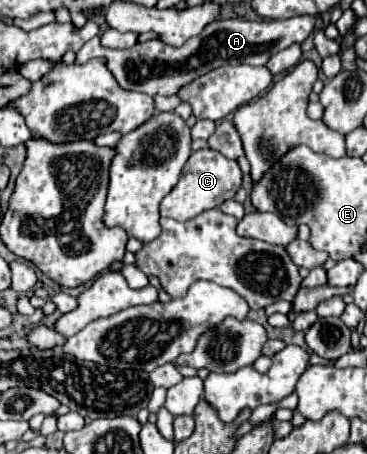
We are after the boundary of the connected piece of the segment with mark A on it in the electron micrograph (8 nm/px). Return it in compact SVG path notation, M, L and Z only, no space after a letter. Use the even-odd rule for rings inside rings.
M294 16L288 20L262 20L262 22L248 22L248 20L216 20L208 24L198 36L190 38L184 46L174 48L162 44L160 40L148 40L142 44L132 46L130 50L110 50L102 48L98 36L88 40L76 52L76 64L86 64L92 58L106 58L106 68L112 72L116 82L124 90L144 92L148 96L172 96L178 92L180 86L192 82L194 78L210 72L212 68L226 66L226 64L252 64L264 66L272 54L286 50L292 44L302 44L316 28L314 16ZM130 60L130 70L128 70Z

